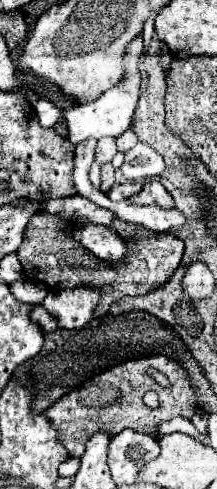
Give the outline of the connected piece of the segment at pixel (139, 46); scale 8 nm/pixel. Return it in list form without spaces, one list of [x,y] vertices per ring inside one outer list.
[[[142,34],[136,36],[136,40],[132,40],[126,48],[126,64],[124,64],[124,76],[120,78],[120,84],[116,84],[114,88],[110,88],[108,92],[104,92],[98,100],[90,102],[90,104],[78,104],[78,106],[72,106],[68,110],[62,110],[58,108],[56,104],[52,104],[50,100],[46,98],[40,98],[36,104],[34,104],[34,110],[38,114],[38,120],[44,128],[52,128],[56,122],[64,120],[68,124],[68,130],[70,130],[70,140],[72,144],[78,144],[82,140],[88,140],[88,138],[94,138],[94,140],[100,140],[104,136],[110,136],[110,138],[118,138],[120,134],[124,134],[130,124],[132,124],[132,114],[134,114],[134,108],[136,108],[136,102],[138,102],[138,94],[140,94],[140,70],[138,70],[138,58],[140,54],[144,52],[144,40],[142,40]]]

